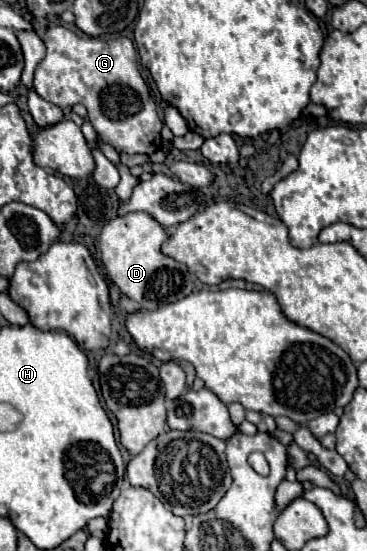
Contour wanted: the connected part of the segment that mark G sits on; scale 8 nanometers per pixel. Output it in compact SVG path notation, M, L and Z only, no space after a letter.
M57 24L47 28L43 42L47 46L47 56L37 66L33 80L33 88L43 100L59 108L83 104L101 142L109 142L117 152L149 156L161 148L163 122L139 74L137 52L129 38L101 40Z

